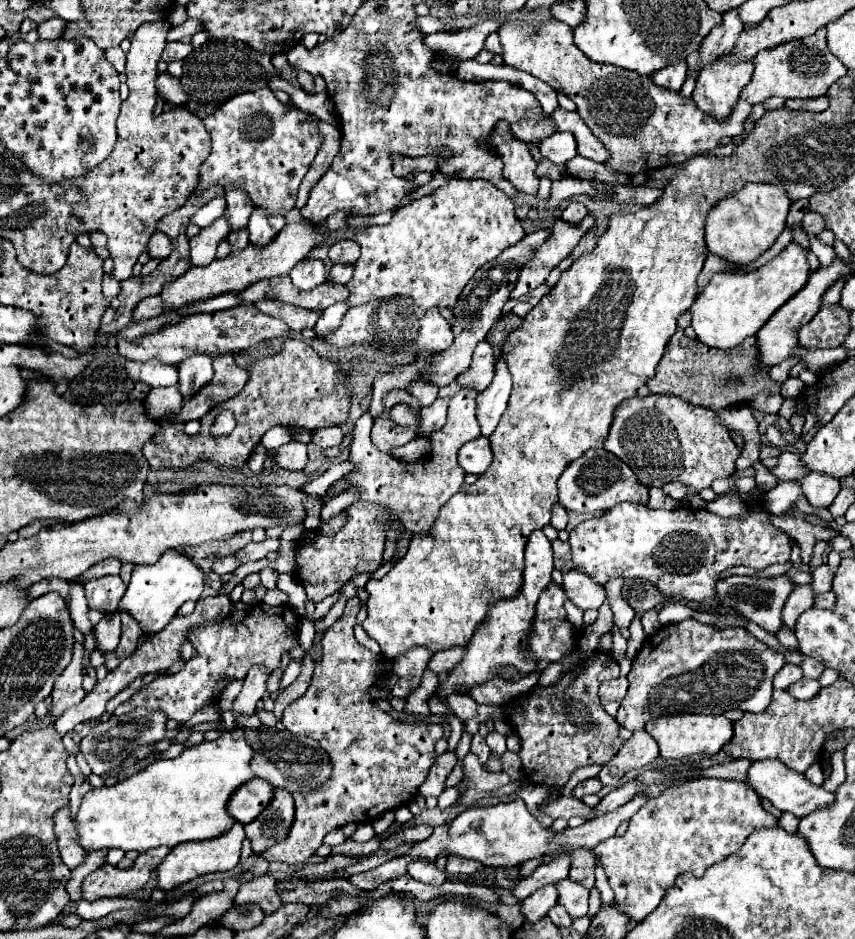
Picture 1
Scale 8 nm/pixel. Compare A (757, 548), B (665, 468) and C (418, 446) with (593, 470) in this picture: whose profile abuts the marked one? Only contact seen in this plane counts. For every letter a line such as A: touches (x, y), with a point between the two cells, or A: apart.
A: touches (619, 503)
B: touches (627, 466)
C: apart

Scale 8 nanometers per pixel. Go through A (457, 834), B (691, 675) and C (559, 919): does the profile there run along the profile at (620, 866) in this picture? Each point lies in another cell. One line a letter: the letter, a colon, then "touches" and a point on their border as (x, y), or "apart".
A: touches (638, 810)
B: apart
C: apart

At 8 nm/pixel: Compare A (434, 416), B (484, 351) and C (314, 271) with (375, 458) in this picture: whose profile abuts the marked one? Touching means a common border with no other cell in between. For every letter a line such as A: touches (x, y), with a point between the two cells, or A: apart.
A: touches (445, 421)
B: touches (471, 388)
C: apart

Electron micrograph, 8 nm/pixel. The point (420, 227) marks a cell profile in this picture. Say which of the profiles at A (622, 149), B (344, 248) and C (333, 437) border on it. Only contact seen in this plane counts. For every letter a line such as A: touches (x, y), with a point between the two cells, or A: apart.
A: apart
B: touches (359, 249)
C: apart

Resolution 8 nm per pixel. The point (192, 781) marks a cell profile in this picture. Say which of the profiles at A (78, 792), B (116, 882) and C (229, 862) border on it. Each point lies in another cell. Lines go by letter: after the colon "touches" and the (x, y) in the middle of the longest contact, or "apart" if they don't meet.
A: touches (80, 802)
B: touches (155, 847)
C: touches (203, 840)

